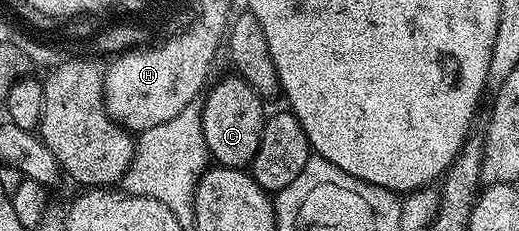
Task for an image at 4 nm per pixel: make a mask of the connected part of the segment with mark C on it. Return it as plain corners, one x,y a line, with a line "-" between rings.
231,74
225,80
207,89
200,108
202,134
206,138
209,157
222,168
243,168
251,165
262,138
266,111
260,103
262,97
239,74

